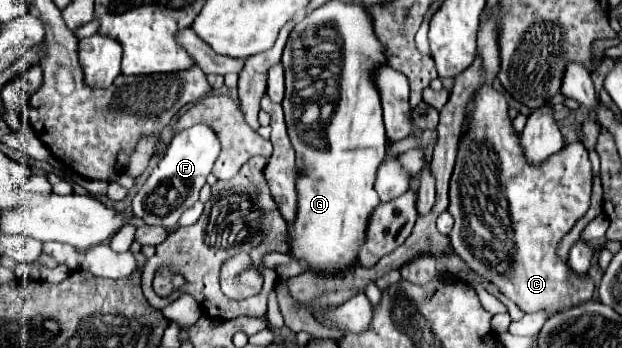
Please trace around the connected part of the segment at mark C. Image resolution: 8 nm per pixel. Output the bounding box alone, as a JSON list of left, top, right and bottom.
[448,86,594,314]

